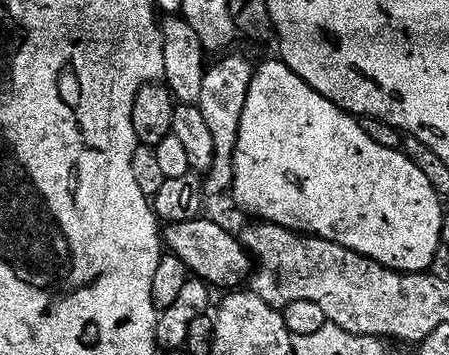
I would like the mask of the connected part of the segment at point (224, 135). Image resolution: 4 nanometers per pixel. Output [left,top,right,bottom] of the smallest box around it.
[199,54,254,196]

